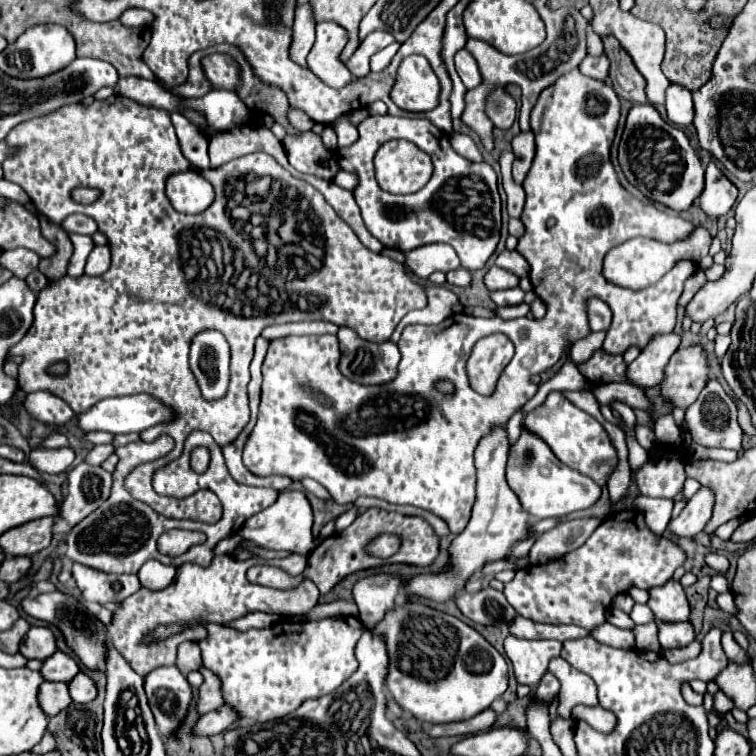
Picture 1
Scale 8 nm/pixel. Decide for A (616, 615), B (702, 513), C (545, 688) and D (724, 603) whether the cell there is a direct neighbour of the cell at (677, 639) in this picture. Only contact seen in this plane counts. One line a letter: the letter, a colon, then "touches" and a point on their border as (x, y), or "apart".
A: apart
B: apart
C: apart
D: apart

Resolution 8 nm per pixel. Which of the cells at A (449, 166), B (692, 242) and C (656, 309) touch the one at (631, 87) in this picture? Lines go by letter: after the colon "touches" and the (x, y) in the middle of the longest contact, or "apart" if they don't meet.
A: apart
B: apart
C: touches (614, 91)

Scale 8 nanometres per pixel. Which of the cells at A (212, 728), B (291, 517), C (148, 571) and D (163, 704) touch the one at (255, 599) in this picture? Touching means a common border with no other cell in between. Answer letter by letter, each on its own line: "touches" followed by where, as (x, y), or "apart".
A: apart
B: touches (299, 553)
C: touches (163, 587)
D: touches (159, 667)

